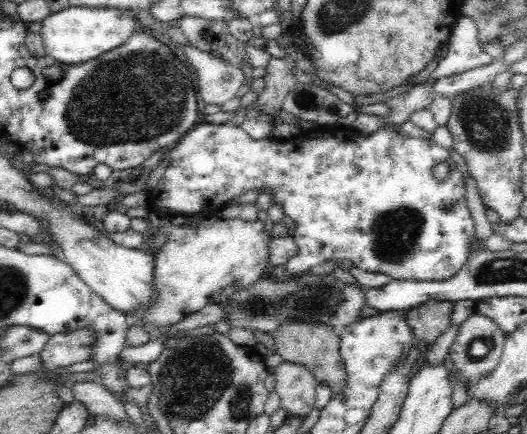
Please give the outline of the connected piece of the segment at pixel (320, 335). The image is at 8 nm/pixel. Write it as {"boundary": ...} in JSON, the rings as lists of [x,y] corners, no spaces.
{"boundary":[[[304,320],[286,321],[275,330],[267,331],[274,341],[275,352],[282,356],[284,362],[299,363],[309,370],[317,382],[328,382],[332,393],[341,392],[344,387],[346,372],[345,365],[339,352],[339,330],[318,322]]]}

